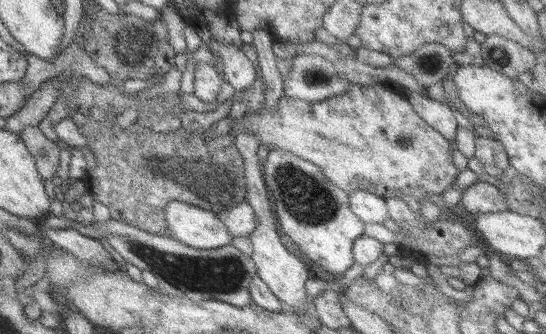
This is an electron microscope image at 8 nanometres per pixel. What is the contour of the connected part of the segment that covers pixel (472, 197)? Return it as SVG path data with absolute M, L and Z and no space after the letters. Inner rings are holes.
M477 180L469 189L461 193L458 210L475 216L502 212L507 210L507 206L498 188Z

